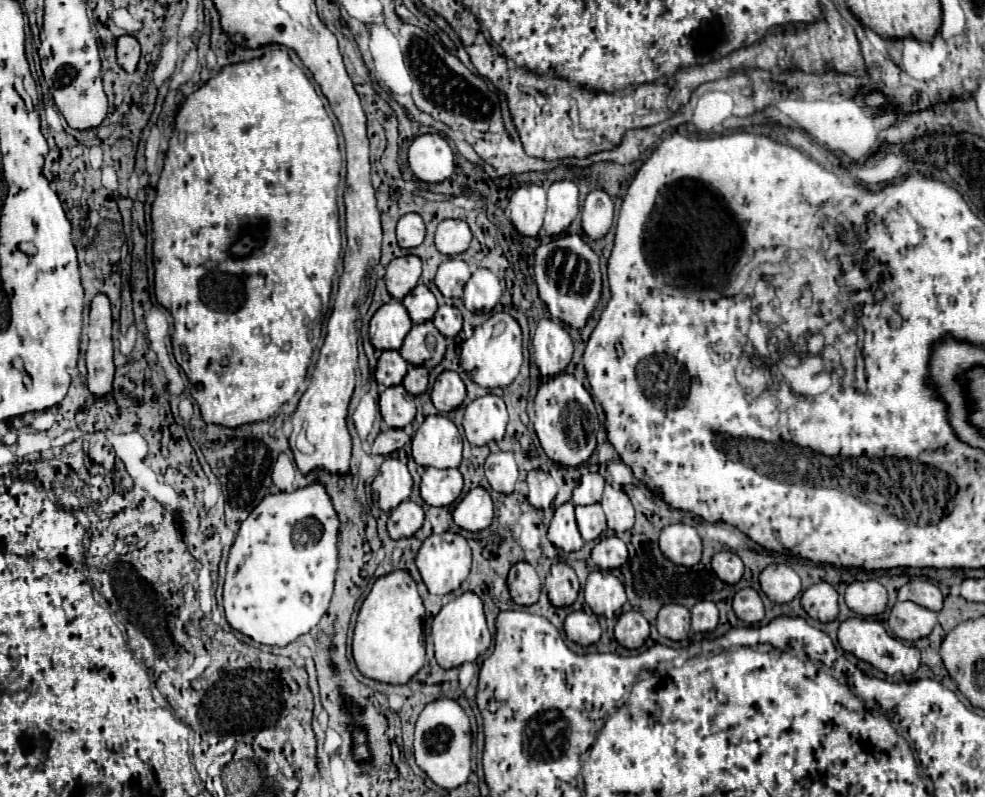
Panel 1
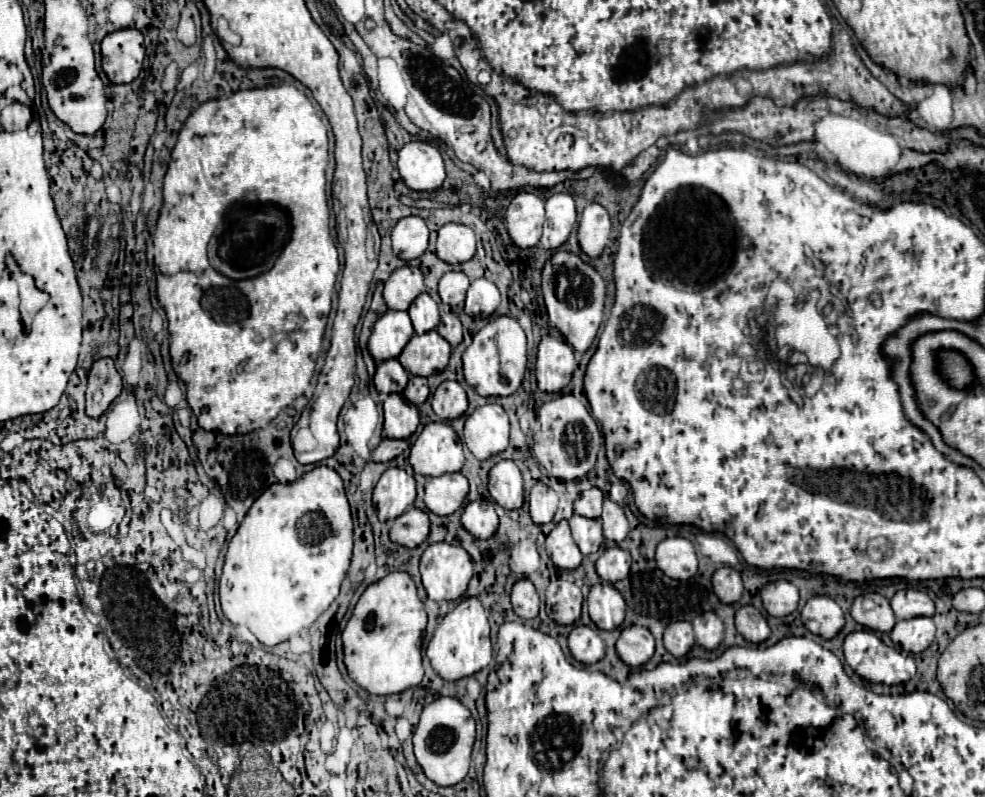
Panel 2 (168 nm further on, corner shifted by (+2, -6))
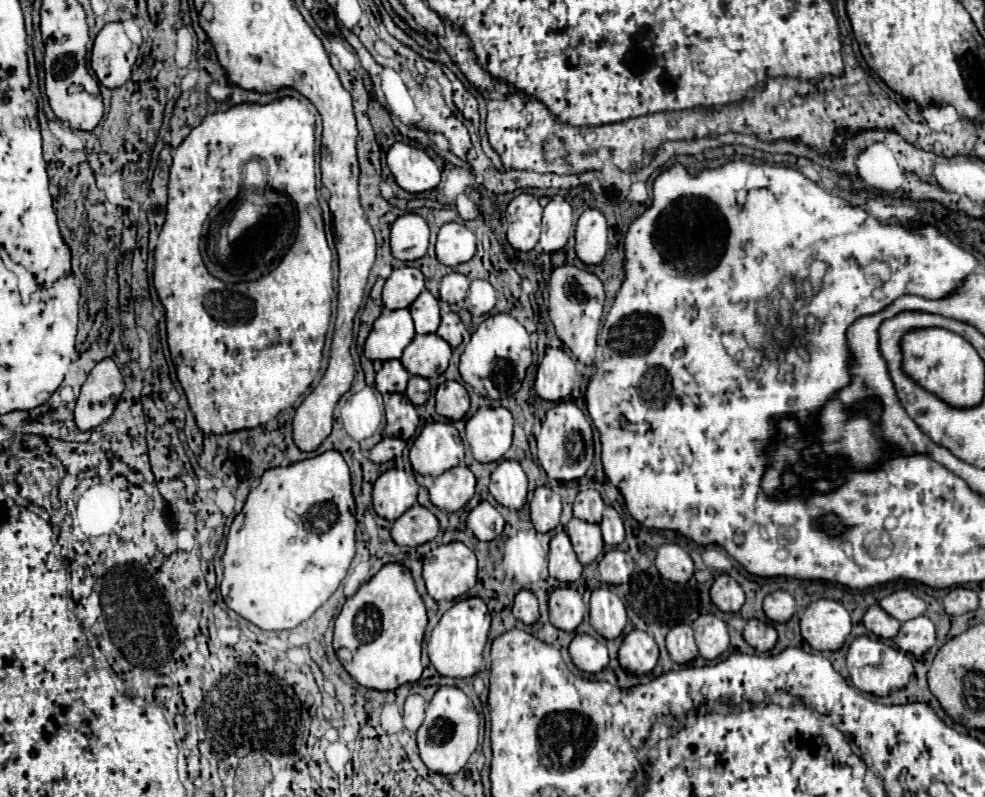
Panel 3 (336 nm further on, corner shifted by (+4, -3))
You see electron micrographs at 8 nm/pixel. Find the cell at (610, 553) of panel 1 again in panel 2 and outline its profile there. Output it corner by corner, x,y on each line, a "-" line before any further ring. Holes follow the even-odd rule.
606,548
596,562
596,570
602,580
618,582
630,574
630,564
632,564
632,558
628,550

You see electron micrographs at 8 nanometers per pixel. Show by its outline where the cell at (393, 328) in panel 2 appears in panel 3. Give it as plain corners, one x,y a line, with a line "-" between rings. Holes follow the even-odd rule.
384,309
374,321
374,327
366,339
364,355
370,361
400,359
404,347
414,339
414,323
408,309

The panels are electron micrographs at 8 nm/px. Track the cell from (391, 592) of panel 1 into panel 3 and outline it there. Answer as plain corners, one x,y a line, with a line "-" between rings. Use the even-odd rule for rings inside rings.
384,565
368,583
364,583
356,595
348,597
334,625
334,649
350,649
352,661
344,661
344,669
364,687
376,691
398,689
400,685
414,683
422,675
422,639
426,631
426,607
420,593
414,587
414,579
404,565

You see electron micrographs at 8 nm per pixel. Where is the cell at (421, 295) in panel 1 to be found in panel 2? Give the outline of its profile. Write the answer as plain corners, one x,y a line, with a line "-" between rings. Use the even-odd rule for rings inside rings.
422,292
408,308
408,314
412,318
412,324
414,324
414,330
416,334
424,334
424,332
430,332
438,326
440,322
440,314
438,314
438,304
426,294

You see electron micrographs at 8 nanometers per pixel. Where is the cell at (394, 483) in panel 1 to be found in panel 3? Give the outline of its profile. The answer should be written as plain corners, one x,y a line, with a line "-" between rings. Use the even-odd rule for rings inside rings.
394,467
376,479
372,491
372,507
378,517
394,521
416,503
416,495
418,483
414,475

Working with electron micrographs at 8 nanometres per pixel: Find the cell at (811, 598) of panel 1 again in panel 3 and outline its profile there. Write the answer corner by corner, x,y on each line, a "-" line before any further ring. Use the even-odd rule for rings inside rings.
818,599
806,607
800,617
802,637
818,651
836,651
850,635
850,615
848,611
832,601

